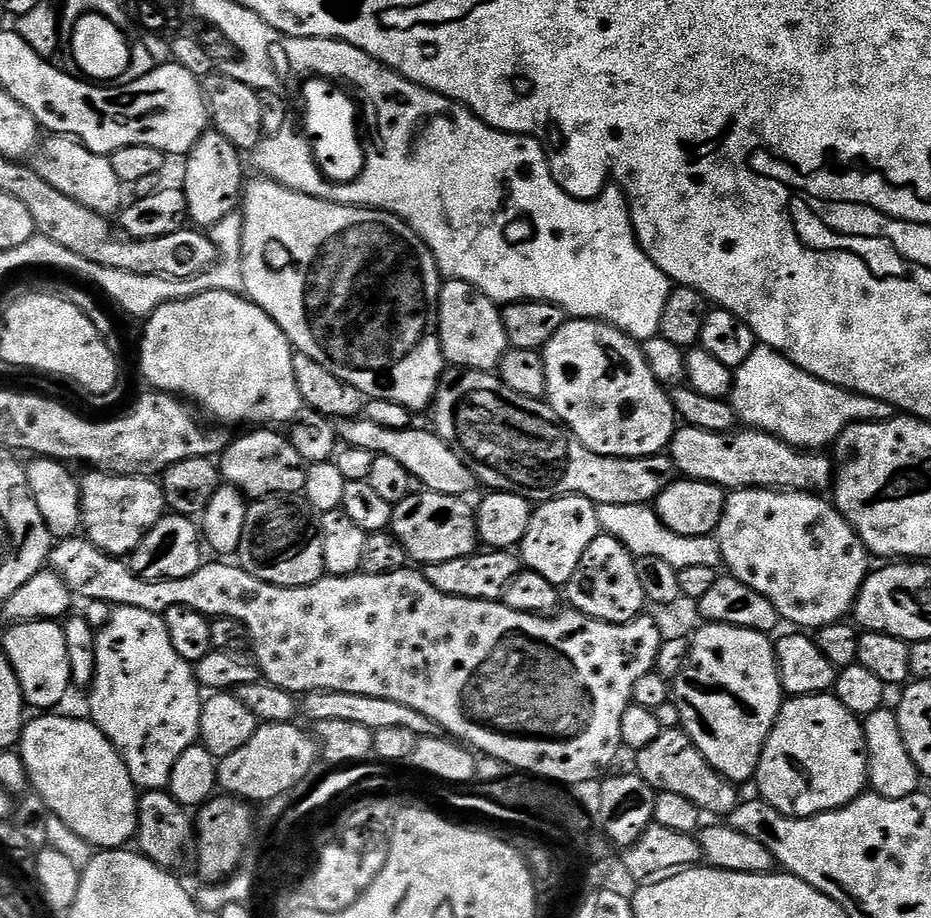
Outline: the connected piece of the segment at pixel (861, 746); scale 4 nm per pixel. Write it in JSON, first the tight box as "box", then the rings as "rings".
{"box":[754,694,869,816],"rings":[[[832,694],[794,696],[785,699],[783,703],[781,703],[776,724],[773,726],[770,735],[768,735],[767,742],[764,743],[764,749],[760,755],[760,765],[756,767],[754,784],[760,787],[760,792],[758,792],[759,799],[766,801],[770,806],[774,806],[784,816],[817,816],[818,814],[829,812],[835,808],[845,808],[850,801],[865,795],[866,789],[869,787],[868,751],[866,750],[866,742],[864,741],[864,726],[861,717],[856,716],[850,710],[846,710],[846,706],[842,706],[842,702],[837,700],[835,695]]]}

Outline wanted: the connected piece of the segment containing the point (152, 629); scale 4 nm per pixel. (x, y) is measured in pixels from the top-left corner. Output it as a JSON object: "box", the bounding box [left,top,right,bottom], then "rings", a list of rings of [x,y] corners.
{"box":[88,606,202,790],"rings":[[[116,606],[112,609],[112,617],[110,622],[106,622],[106,626],[96,632],[96,676],[90,685],[92,697],[88,700],[88,708],[92,723],[96,724],[102,734],[109,742],[114,745],[116,751],[124,760],[124,765],[128,767],[130,778],[136,783],[137,789],[140,790],[164,790],[167,789],[170,782],[170,770],[174,770],[174,762],[178,762],[178,758],[182,758],[182,754],[192,744],[197,743],[200,738],[200,710],[202,707],[202,695],[200,696],[202,684],[196,675],[196,669],[188,663],[186,658],[182,658],[182,654],[178,654],[178,650],[174,650],[174,642],[170,642],[170,630],[166,626],[163,615],[150,610],[142,610],[134,606],[126,606],[125,608]]]}

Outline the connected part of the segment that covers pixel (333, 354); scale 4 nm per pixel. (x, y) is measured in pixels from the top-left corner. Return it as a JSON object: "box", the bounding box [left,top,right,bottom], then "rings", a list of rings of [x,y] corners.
{"box":[242,178,446,414],"rings":[[[259,178],[247,185],[242,197],[242,270],[244,271],[244,292],[247,299],[257,304],[288,335],[288,341],[301,356],[314,358],[326,370],[330,370],[342,382],[354,386],[366,398],[393,400],[398,406],[406,406],[408,411],[419,414],[436,399],[436,390],[442,383],[446,371],[444,351],[440,345],[440,286],[442,277],[436,265],[434,254],[426,247],[415,230],[393,212],[382,212],[379,208],[362,208],[351,204],[332,204],[329,200],[319,200],[301,192],[295,192],[284,184],[267,178]]]}

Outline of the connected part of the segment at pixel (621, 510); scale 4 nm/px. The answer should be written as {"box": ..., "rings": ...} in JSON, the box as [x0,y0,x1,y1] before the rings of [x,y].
{"box":[596,504,721,569],"rings":[[[635,504],[634,506],[606,506],[599,505],[596,509],[600,531],[603,535],[618,538],[622,546],[633,556],[653,556],[663,558],[670,562],[670,566],[682,569],[686,566],[710,566],[714,569],[721,567],[720,547],[715,535],[687,537],[685,534],[675,533],[664,525],[656,513],[655,507],[647,504]]]}

